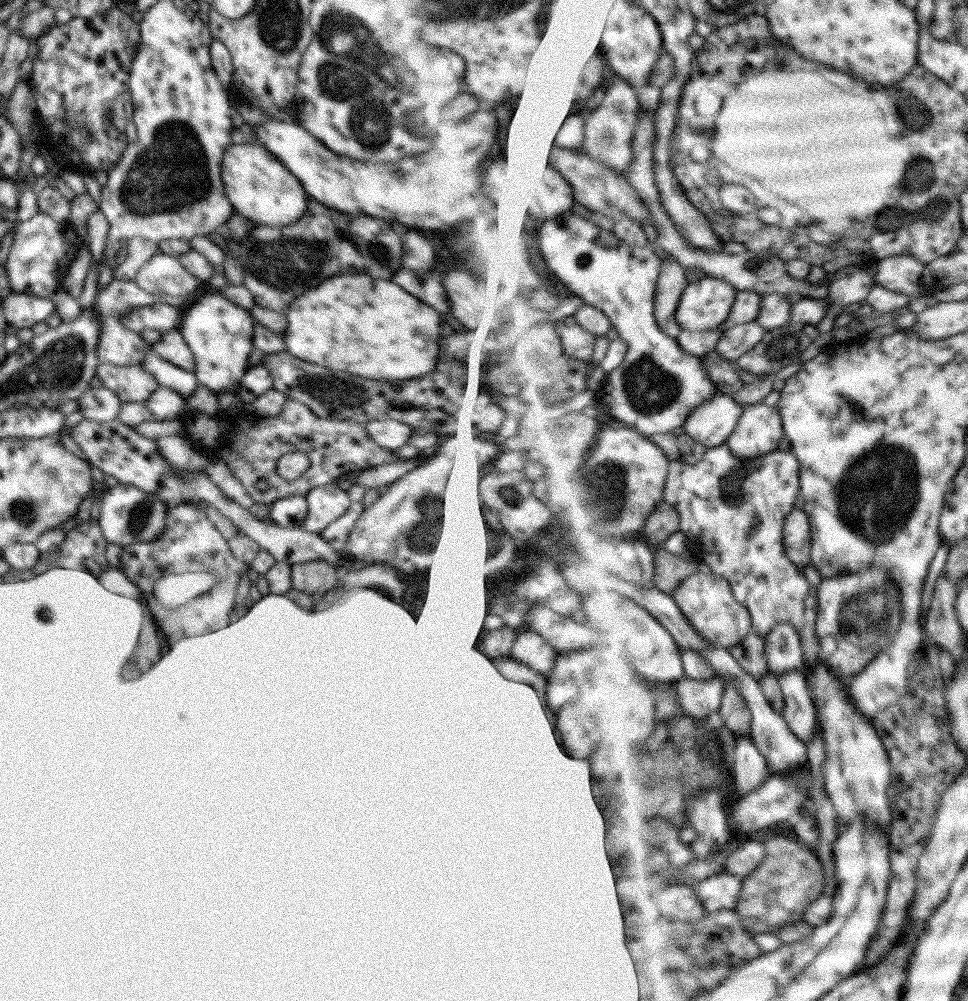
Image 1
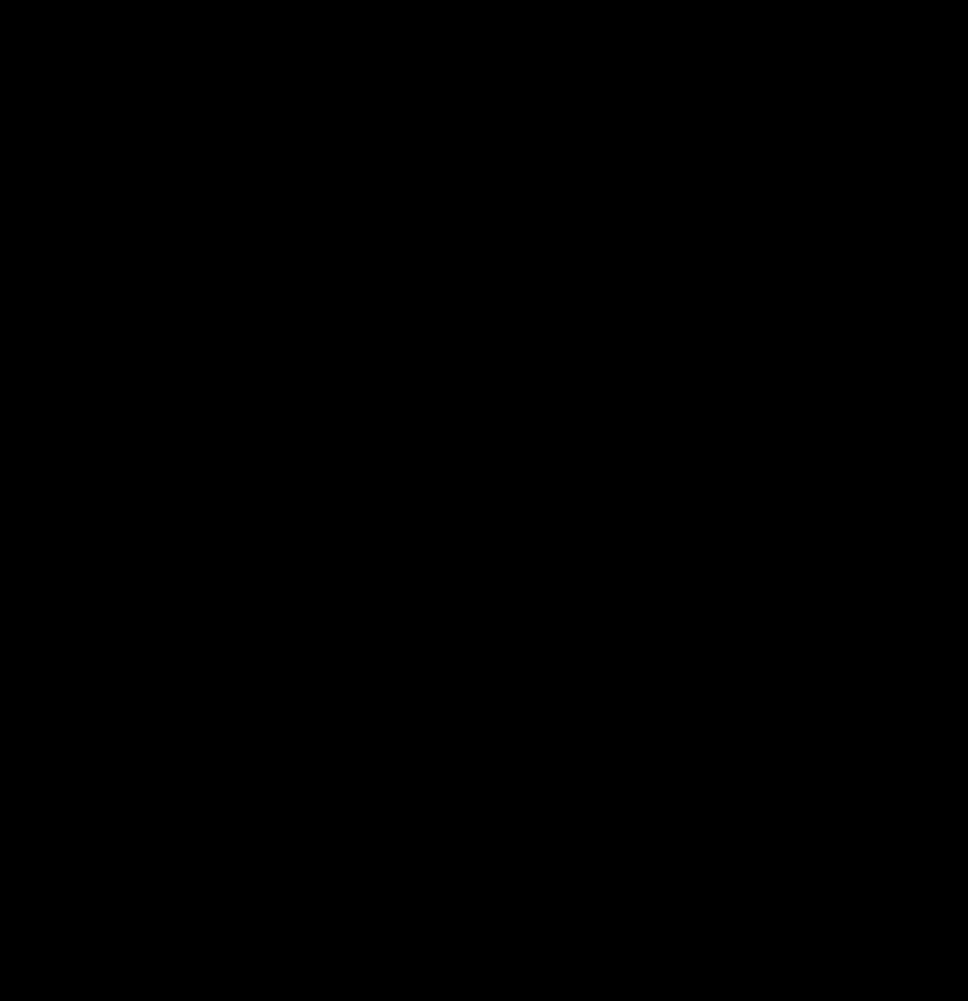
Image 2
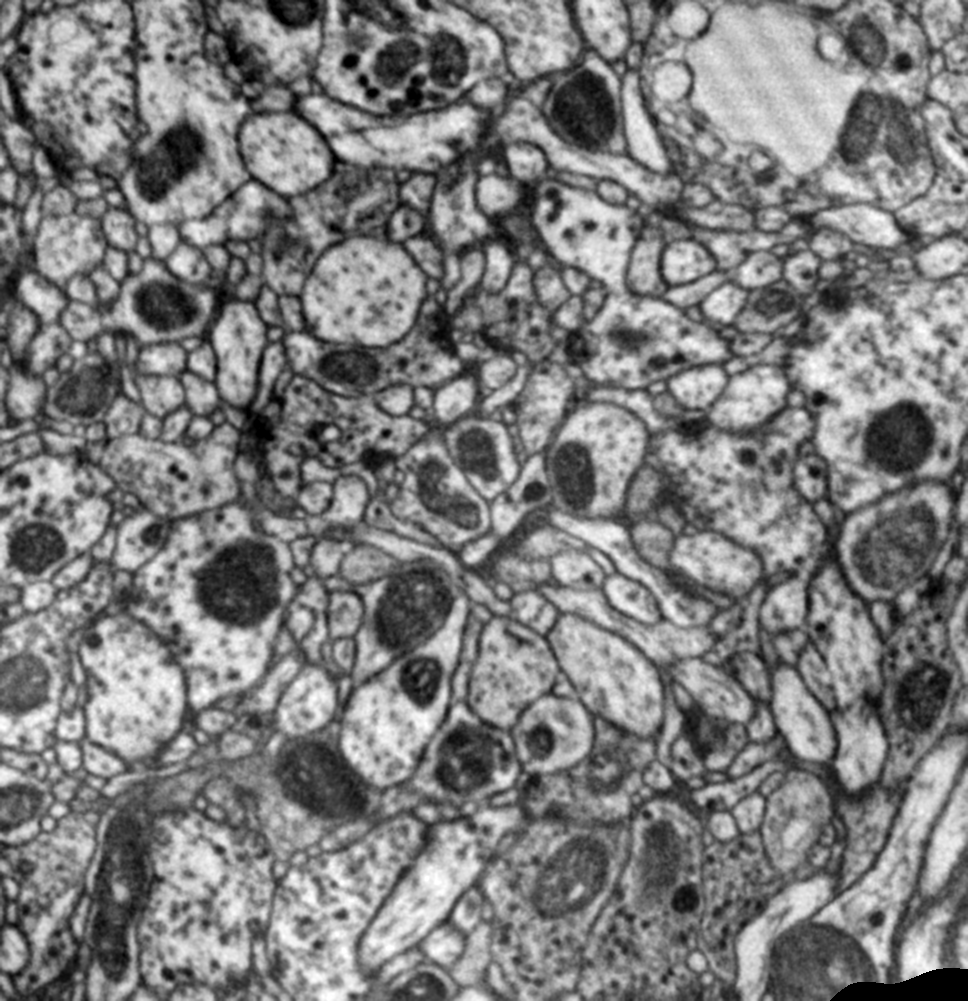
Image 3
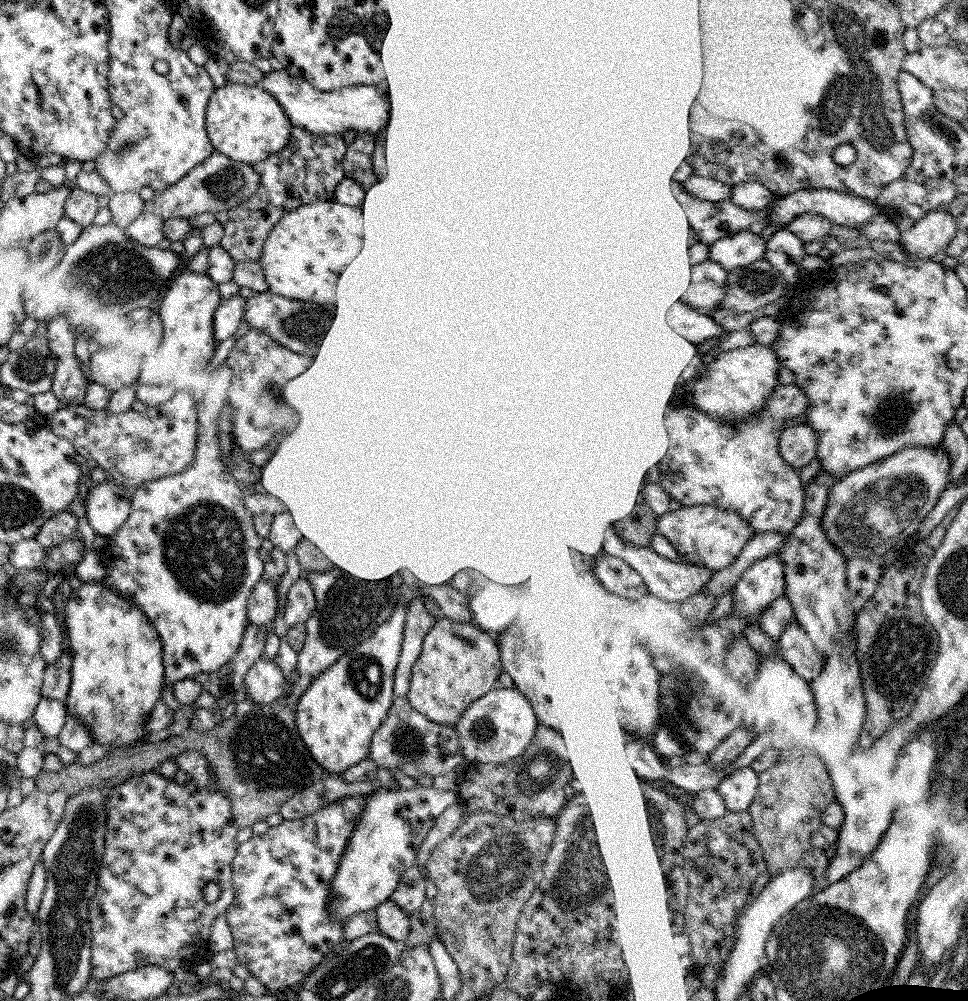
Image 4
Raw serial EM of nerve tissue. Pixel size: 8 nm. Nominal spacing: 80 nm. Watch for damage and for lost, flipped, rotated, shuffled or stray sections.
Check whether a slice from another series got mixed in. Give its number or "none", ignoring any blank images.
none

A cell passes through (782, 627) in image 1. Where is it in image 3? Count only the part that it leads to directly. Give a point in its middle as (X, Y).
(786, 608)

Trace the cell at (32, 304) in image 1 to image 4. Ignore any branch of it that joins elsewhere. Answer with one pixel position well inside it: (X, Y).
(99, 275)

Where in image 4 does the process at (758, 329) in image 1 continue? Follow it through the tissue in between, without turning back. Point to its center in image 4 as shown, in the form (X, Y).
(703, 286)

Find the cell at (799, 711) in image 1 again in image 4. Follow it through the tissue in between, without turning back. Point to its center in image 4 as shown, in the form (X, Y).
(796, 648)

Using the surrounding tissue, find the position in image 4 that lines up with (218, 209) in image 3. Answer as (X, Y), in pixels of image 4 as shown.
(176, 181)

